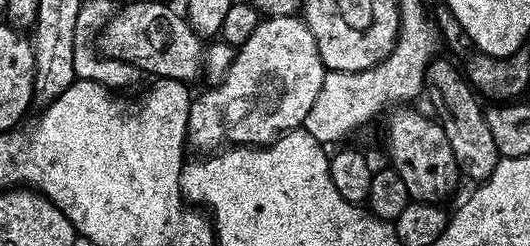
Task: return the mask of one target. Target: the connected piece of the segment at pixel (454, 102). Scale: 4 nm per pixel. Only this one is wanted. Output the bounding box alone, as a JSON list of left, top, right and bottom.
[425,57,499,181]

